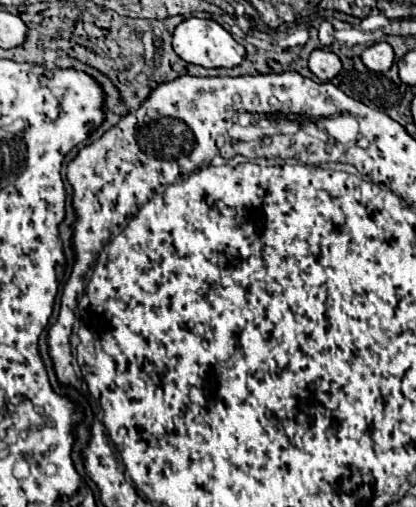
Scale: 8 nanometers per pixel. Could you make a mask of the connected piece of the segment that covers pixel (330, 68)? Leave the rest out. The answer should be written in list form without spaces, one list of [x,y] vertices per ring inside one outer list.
[[[317,49],[309,57],[309,69],[321,81],[329,81],[341,71],[341,61],[335,53],[331,53],[327,49]]]

